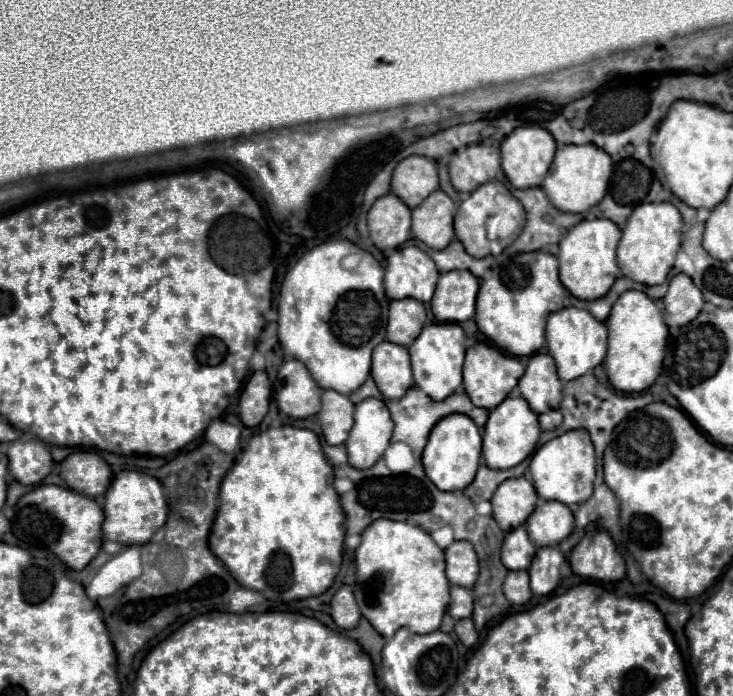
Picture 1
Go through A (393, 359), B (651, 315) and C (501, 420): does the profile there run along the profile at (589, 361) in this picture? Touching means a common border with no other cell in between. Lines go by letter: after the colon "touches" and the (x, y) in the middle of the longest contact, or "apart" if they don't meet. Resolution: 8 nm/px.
A: apart
B: touches (606, 341)
C: apart

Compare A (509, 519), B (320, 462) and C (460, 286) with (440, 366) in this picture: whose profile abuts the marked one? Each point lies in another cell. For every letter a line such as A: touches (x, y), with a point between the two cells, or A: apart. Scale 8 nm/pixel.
A: apart
B: apart
C: touches (448, 321)

